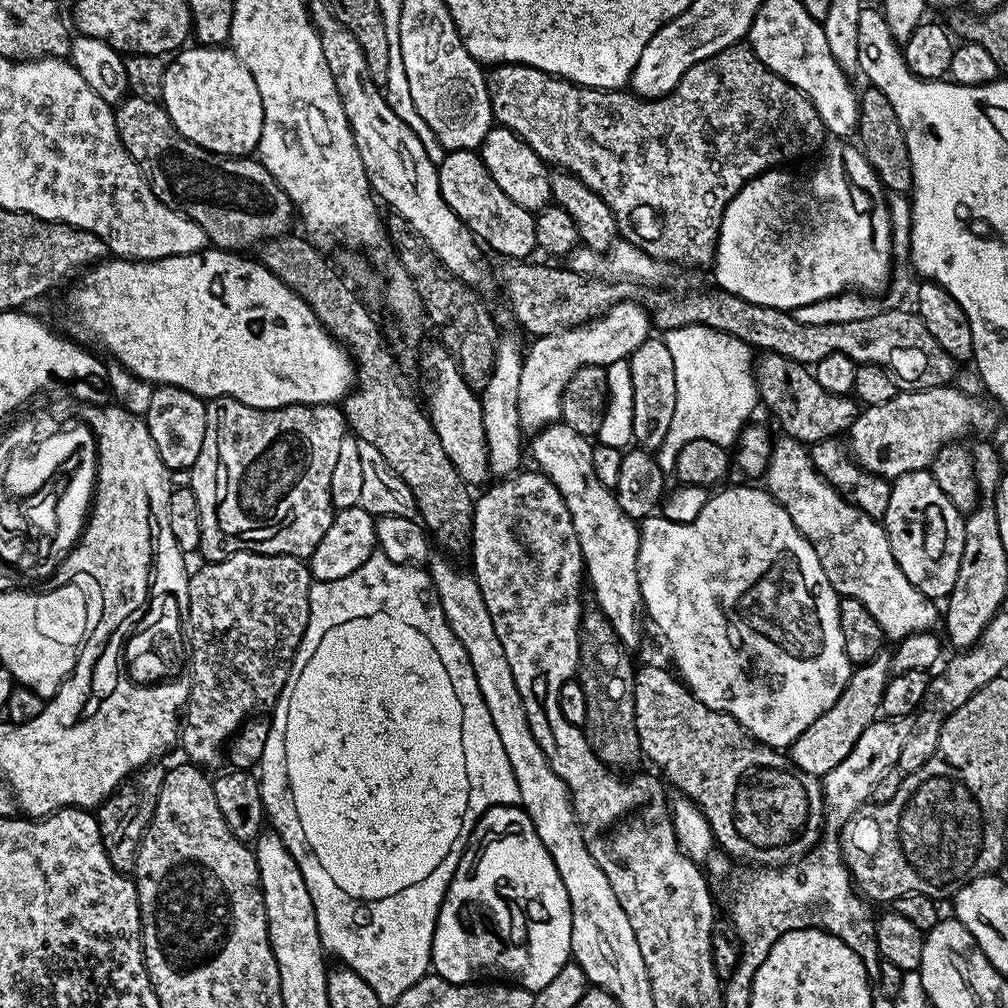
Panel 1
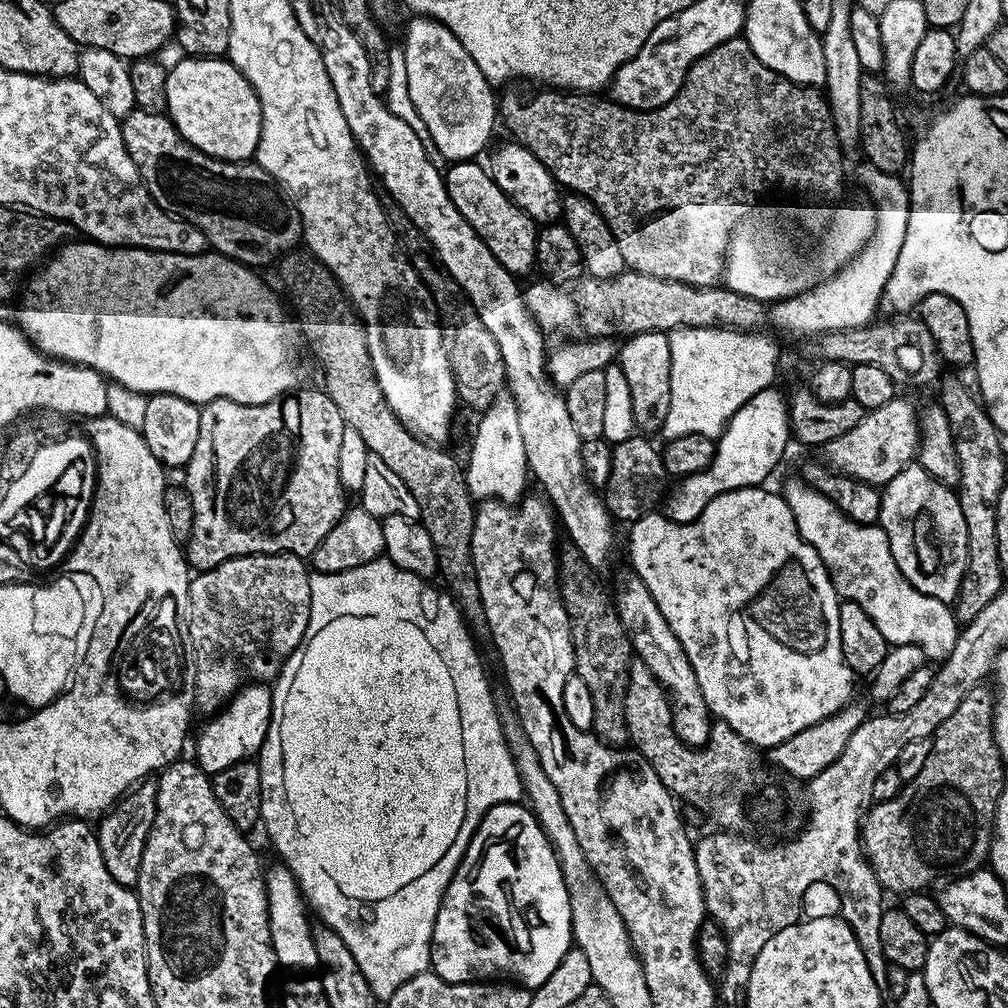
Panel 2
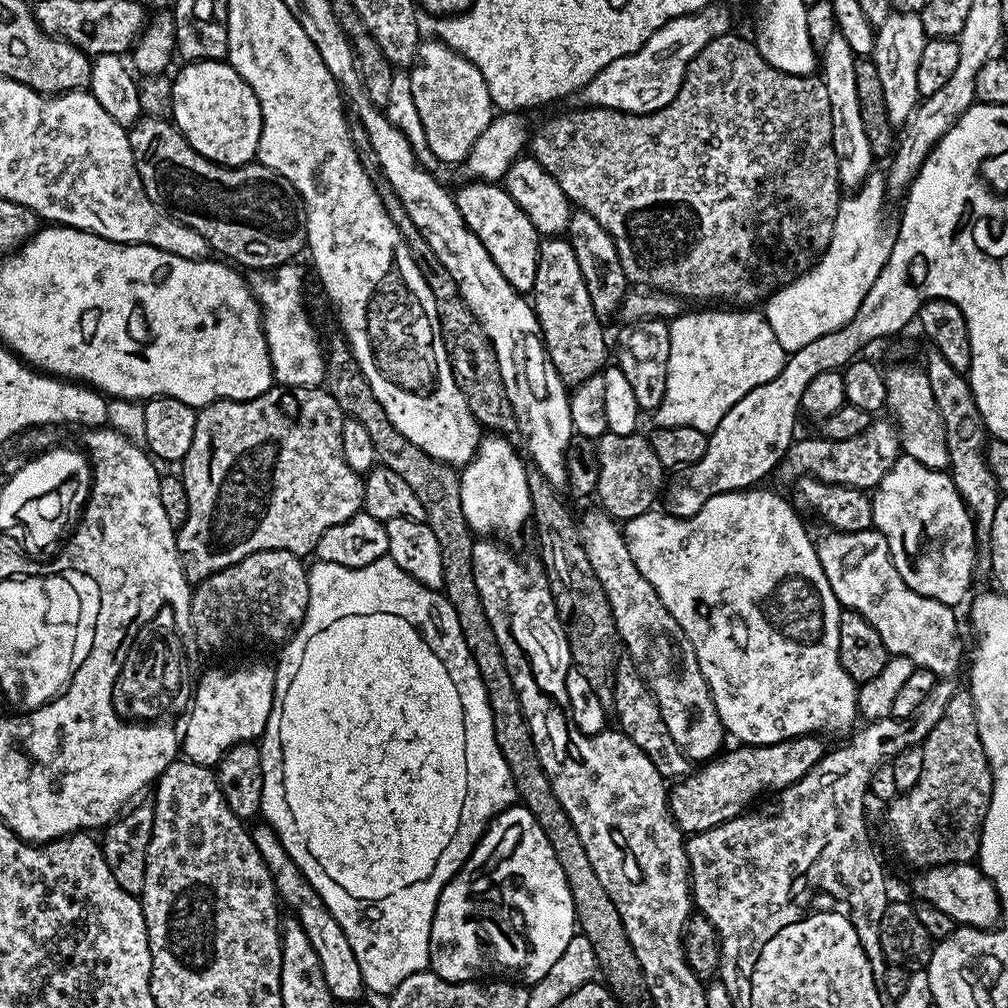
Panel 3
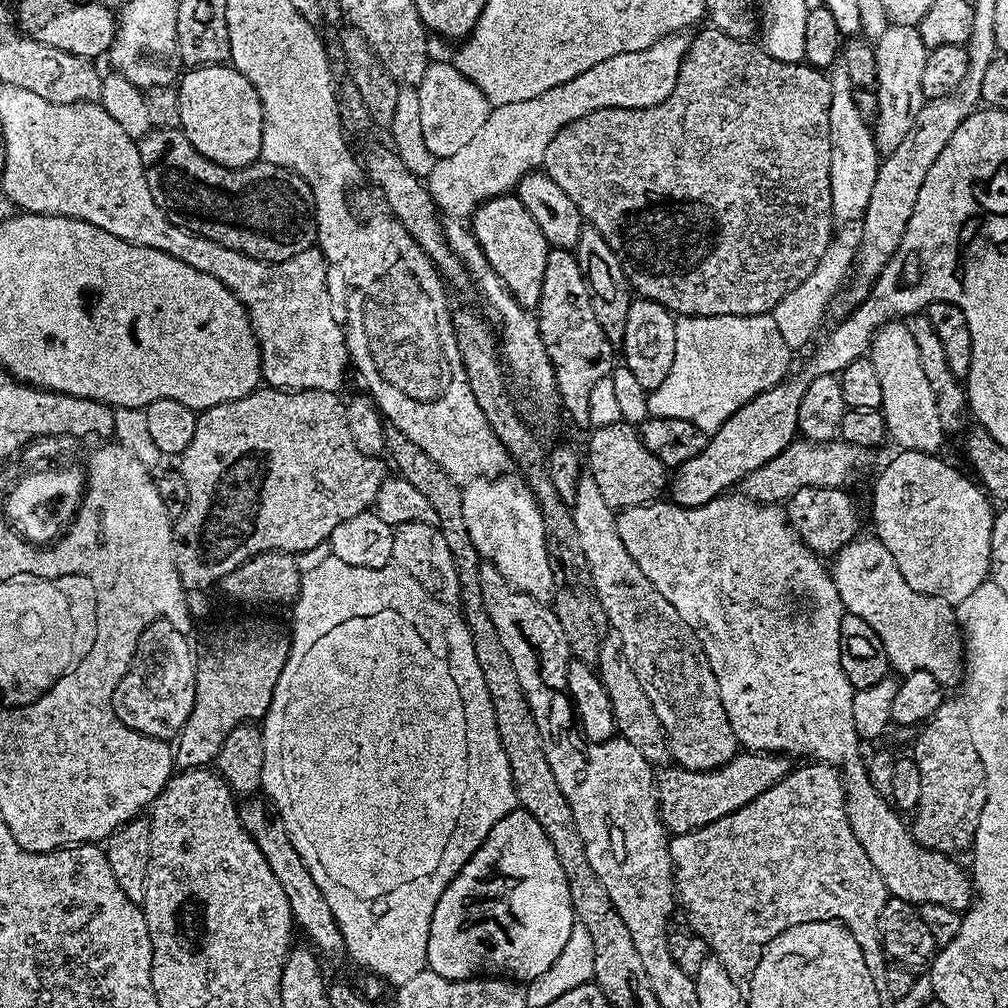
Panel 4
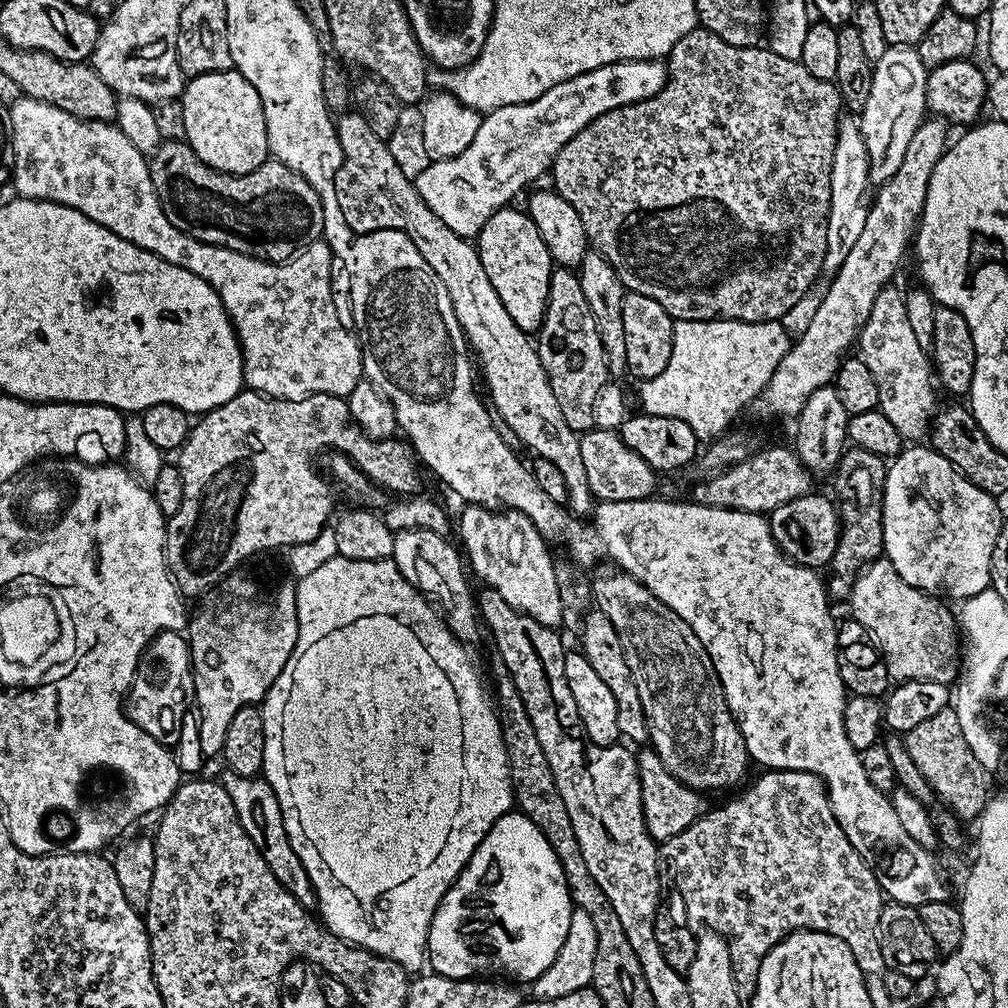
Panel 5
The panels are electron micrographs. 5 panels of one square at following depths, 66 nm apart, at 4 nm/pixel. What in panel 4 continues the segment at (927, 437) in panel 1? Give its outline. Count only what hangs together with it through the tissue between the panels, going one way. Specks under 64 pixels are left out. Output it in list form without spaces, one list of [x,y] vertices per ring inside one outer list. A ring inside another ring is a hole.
[[[797,438],[792,441],[790,446],[786,446],[786,450],[782,450],[782,454],[778,454],[778,458],[770,458],[770,462],[766,462],[766,466],[746,474],[746,478],[741,480],[738,485],[738,492],[743,499],[752,500],[755,504],[780,506],[794,494],[798,494],[798,490],[806,490],[810,486],[822,486],[823,488],[844,488],[848,486],[848,483],[855,478],[856,471],[867,462],[868,456],[869,453],[865,449],[848,444],[839,438],[829,440],[827,444],[813,444],[806,439]]]

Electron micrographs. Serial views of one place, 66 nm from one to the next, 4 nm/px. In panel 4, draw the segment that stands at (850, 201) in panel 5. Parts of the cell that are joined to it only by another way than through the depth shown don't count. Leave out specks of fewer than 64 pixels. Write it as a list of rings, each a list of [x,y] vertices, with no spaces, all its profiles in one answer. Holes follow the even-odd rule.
[[[843,66],[831,69],[832,97],[830,98],[830,198],[832,199],[832,218],[837,225],[855,225],[863,217],[866,206],[870,202],[870,190],[874,190],[876,171],[880,169],[881,153],[876,151],[876,137],[869,121],[858,114],[858,106],[854,106],[854,94],[850,86],[850,78],[846,78]]]

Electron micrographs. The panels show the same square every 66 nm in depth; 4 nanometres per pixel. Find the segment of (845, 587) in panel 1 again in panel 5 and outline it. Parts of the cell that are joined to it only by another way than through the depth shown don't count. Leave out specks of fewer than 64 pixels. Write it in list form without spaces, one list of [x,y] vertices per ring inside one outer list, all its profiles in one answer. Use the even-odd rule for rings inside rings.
[[[886,558],[874,560],[857,575],[856,581],[852,584],[851,604],[851,619],[866,626],[866,630],[880,647],[888,667],[888,675],[893,681],[933,680],[951,685],[957,679],[962,668],[962,636],[958,631],[958,620],[953,609],[951,612],[947,608],[949,605],[941,602],[935,595],[920,592],[907,584],[898,574],[898,570],[894,570],[889,560]]]

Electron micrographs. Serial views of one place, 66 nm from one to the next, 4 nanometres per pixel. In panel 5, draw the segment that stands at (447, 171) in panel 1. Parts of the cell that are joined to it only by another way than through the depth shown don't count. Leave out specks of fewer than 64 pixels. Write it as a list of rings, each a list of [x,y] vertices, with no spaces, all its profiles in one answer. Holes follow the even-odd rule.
[[[515,207],[498,209],[490,222],[486,222],[478,237],[478,251],[482,267],[490,278],[490,286],[498,290],[498,298],[502,298],[506,314],[510,314],[524,332],[536,334],[544,321],[554,265],[550,250],[546,250],[546,242],[542,242],[542,234],[538,234],[538,226],[534,226],[527,211],[520,209],[519,212]]]

